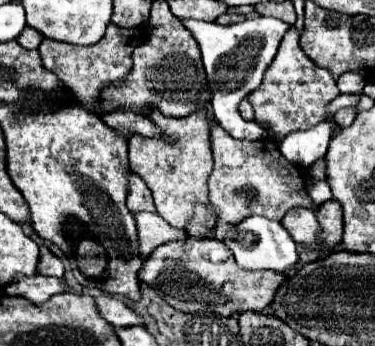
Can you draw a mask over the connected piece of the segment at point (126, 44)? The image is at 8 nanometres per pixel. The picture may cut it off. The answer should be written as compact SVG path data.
M114 23L108 25L104 37L94 45L68 45L54 39L44 39L38 47L42 63L48 71L52 71L74 95L76 103L92 113L102 115L100 93L106 85L122 81L132 71L132 51L148 39L148 29L144 25L138 27L116 27Z

